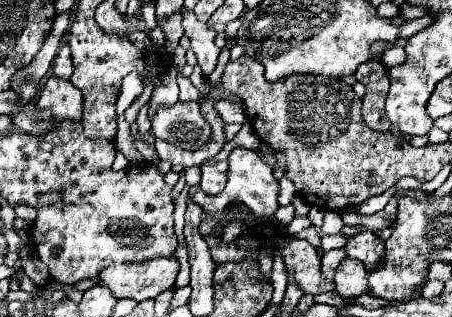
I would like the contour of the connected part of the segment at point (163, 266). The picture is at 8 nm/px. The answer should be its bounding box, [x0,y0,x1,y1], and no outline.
[100,256,178,300]

